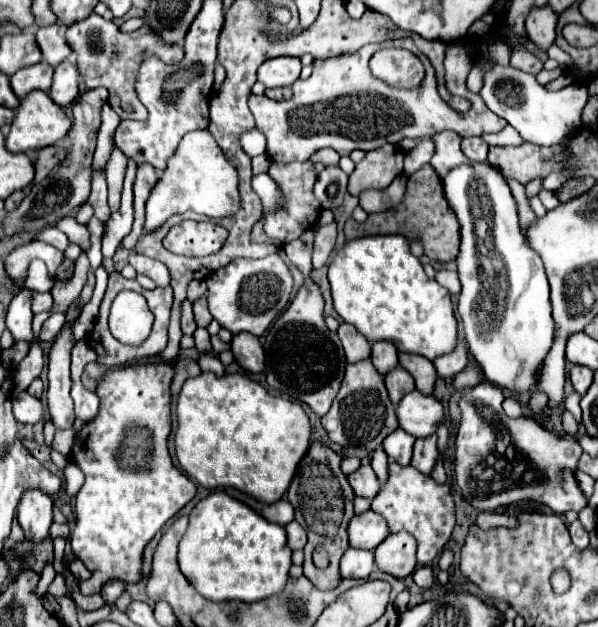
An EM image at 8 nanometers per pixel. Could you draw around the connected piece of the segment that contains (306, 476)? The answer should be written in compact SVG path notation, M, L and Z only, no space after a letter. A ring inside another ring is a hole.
M313 441L309 447L309 453L299 465L299 471L287 491L289 501L295 505L299 519L307 523L307 537L309 543L305 547L305 561L303 561L303 571L305 575L319 587L319 589L331 589L341 577L339 577L339 557L343 551L349 547L347 543L347 523L351 521L353 513L353 489L347 483L347 477L339 469L341 457L321 445L319 441ZM317 545L323 545L329 551L330 565L326 570L317 569L311 561L311 553Z

